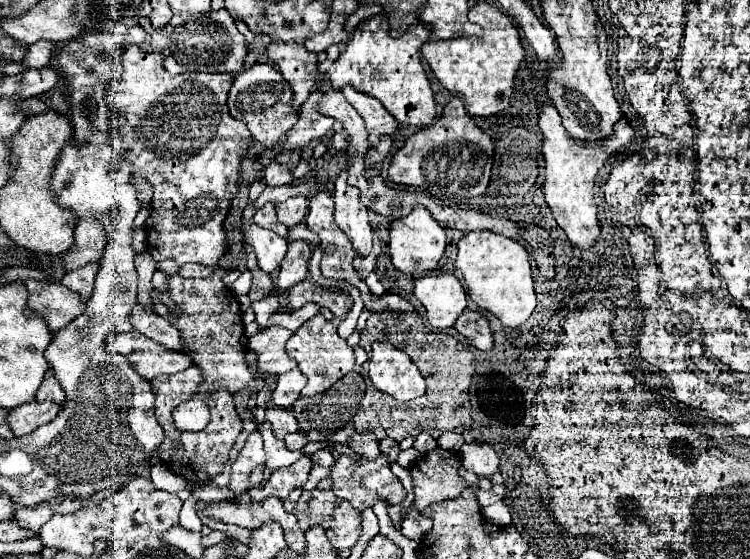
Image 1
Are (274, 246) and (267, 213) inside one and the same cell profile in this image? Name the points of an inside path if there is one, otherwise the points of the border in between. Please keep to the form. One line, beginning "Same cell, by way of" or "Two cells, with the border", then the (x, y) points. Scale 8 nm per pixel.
Two cells, with the border (253, 218), (254, 223), (257, 223), (260, 227), (270, 229), (270, 231), (274, 231), (280, 237), (287, 238)

